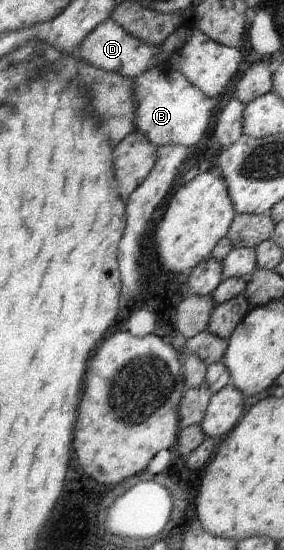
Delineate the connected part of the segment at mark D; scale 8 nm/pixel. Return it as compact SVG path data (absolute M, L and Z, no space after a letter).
M110 17L103 19L103 22L85 36L75 54L77 58L96 68L115 72L123 77L132 79L135 79L145 70L156 67L163 61L169 61L170 57L170 55L166 56L159 46L147 45L145 42L133 37L131 33L127 33Z

